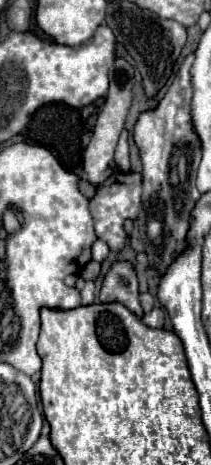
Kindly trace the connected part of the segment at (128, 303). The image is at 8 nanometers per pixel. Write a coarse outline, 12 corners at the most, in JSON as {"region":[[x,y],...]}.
{"region":[[115,262],[103,278],[99,300],[119,302],[139,320],[135,266]]}

